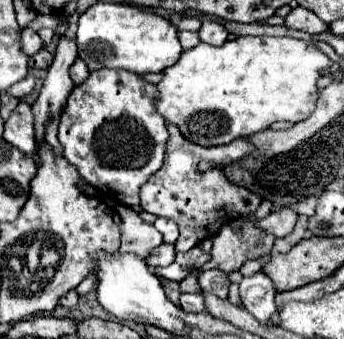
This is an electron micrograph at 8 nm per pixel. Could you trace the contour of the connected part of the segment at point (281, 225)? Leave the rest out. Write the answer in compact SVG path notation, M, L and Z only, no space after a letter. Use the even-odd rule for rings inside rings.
M273 207L273 211L259 221L261 229L267 229L267 233L273 233L275 237L287 237L297 223L297 213L289 207Z

